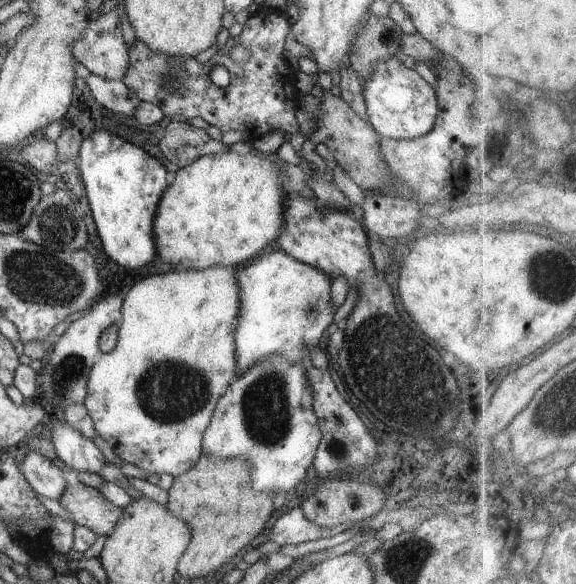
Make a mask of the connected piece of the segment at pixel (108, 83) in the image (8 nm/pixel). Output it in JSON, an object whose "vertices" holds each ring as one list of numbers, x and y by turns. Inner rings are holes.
{"vertices":[[92,74,84,81,93,99,105,109,122,112,133,118,135,109,141,105,141,99,137,99,135,93,122,80,103,79,103,77]]}

